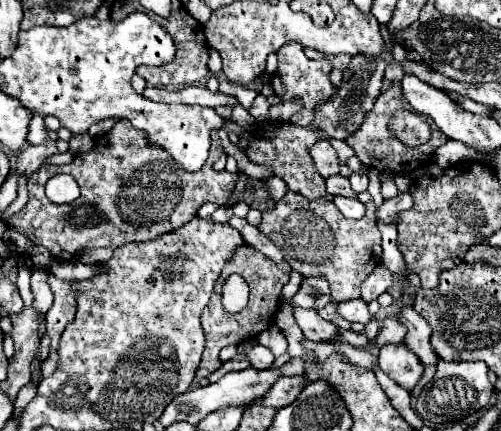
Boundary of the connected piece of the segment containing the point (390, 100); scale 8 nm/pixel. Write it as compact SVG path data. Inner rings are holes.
M392 84L388 90L384 90L378 98L376 98L376 104L372 108L372 112L366 114L366 126L360 126L360 130L349 136L349 146L352 146L356 150L356 156L366 164L366 166L372 166L376 170L382 170L382 172L388 172L388 174L410 174L412 170L420 168L420 166L426 166L432 162L432 154L438 146L442 146L448 138L438 132L436 124L434 122L428 122L430 124L430 130L432 130L432 138L428 144L422 144L418 148L410 148L410 146L404 146L394 134L392 130L388 130L388 122L394 118L394 114L398 110L410 110L408 102L404 100L402 96L402 88L400 84Z

